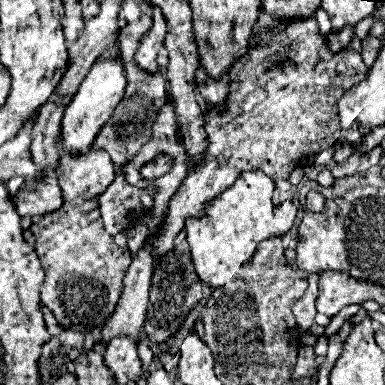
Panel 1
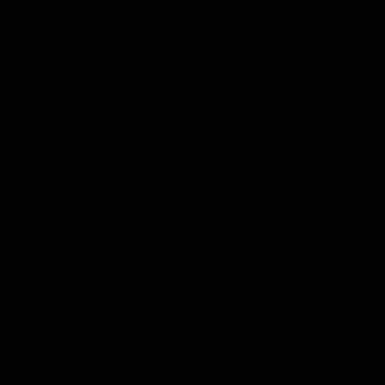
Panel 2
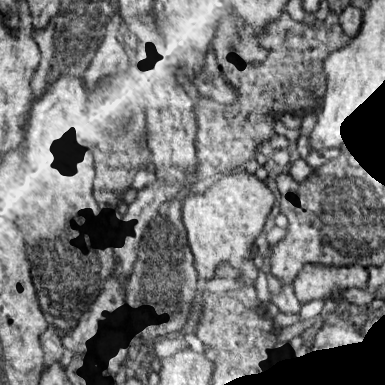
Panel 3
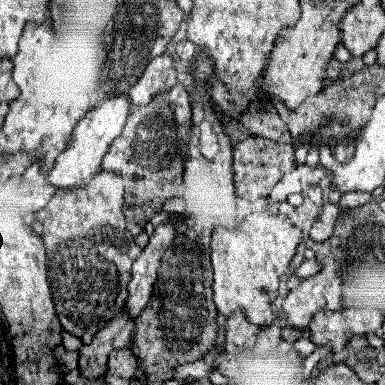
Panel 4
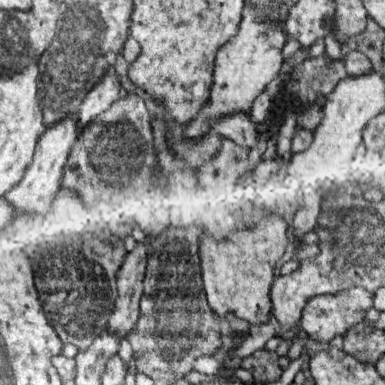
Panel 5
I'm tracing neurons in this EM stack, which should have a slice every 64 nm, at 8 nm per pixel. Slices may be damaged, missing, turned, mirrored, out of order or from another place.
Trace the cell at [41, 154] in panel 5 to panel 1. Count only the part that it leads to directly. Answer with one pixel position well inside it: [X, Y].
[103, 88]

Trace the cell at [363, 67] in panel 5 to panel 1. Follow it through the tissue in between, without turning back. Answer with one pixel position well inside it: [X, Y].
[370, 48]

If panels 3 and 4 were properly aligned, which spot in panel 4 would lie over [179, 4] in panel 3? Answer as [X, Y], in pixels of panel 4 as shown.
[237, 18]

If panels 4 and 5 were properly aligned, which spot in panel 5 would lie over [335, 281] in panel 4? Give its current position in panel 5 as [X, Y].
[324, 263]

